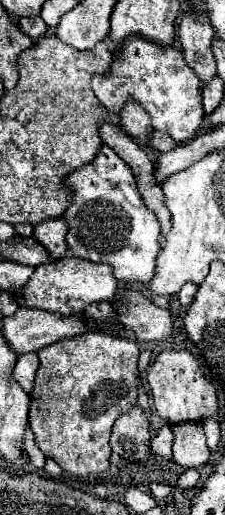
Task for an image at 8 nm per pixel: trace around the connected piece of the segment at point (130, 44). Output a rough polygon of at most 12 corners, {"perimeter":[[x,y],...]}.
{"perimeter":[[127,39],[91,89],[129,99],[177,143],[205,117],[199,79],[175,47]]}

